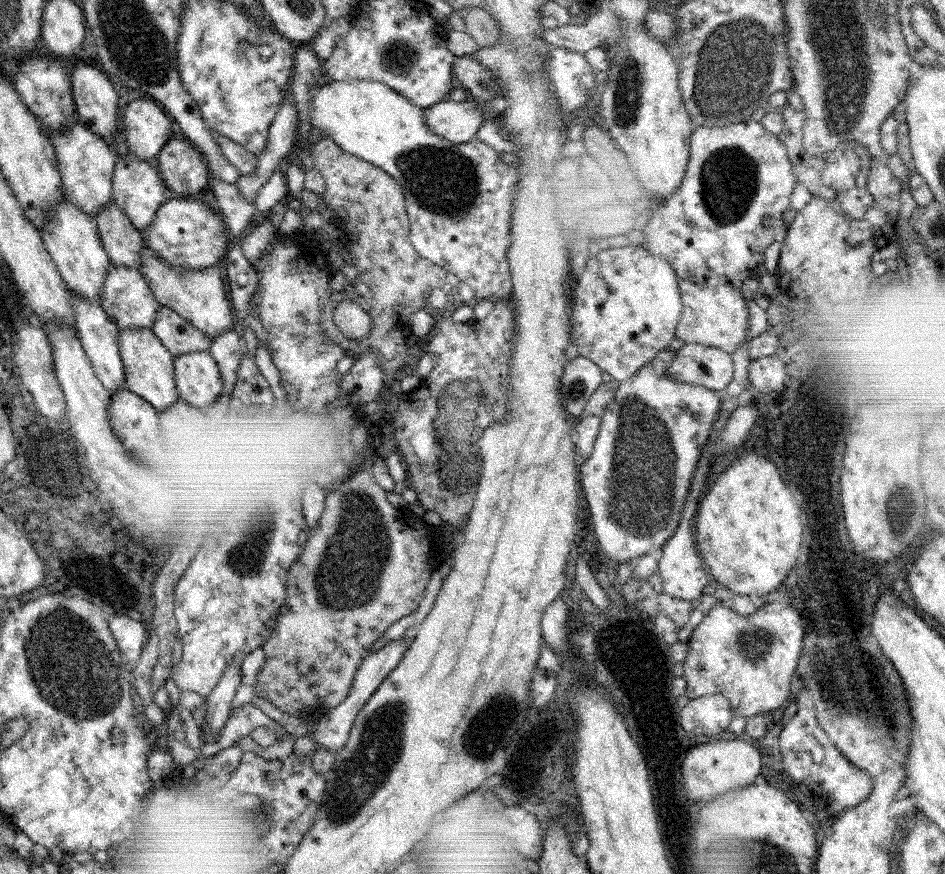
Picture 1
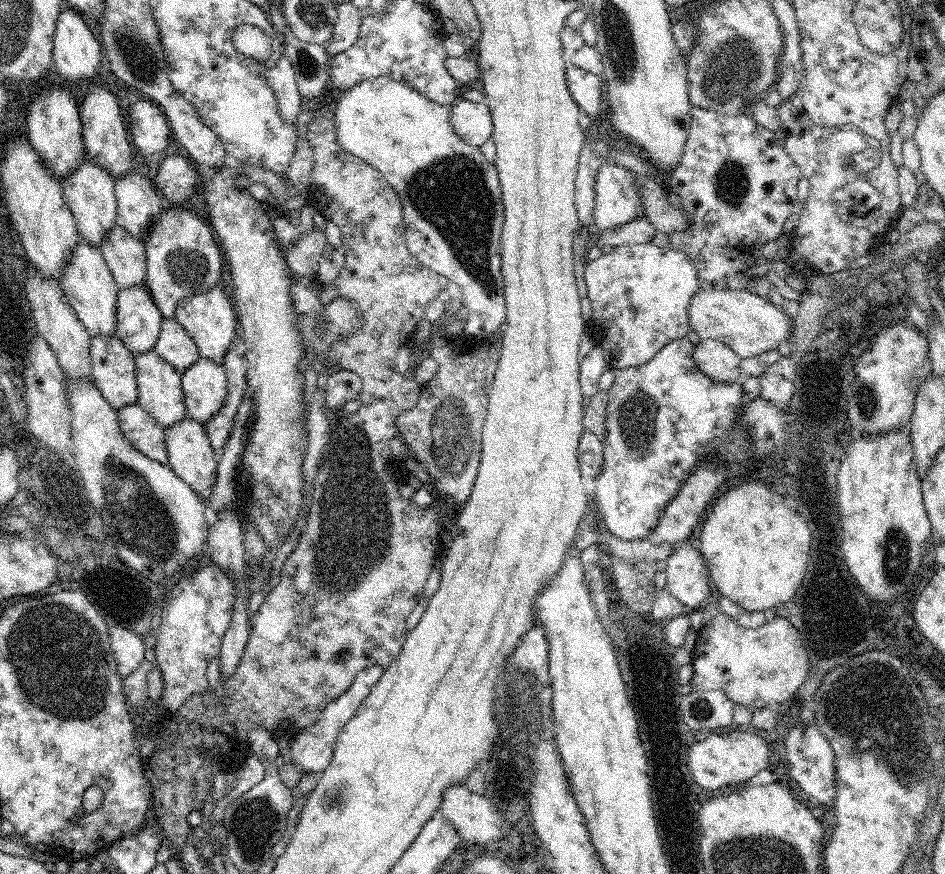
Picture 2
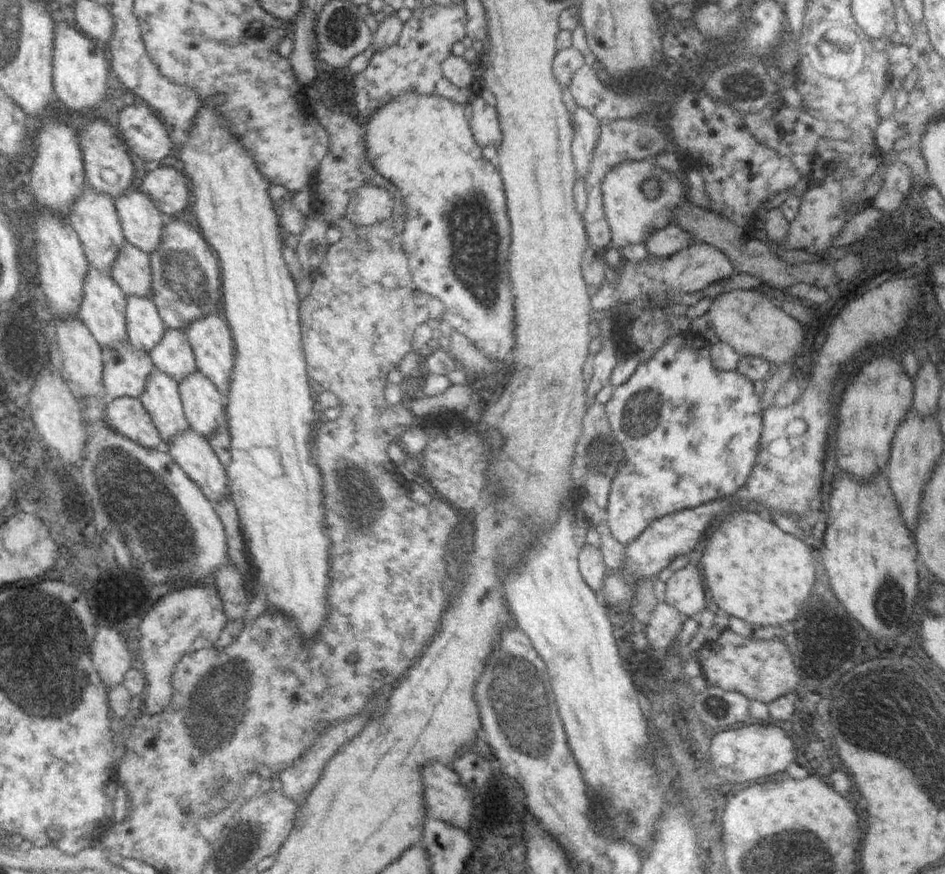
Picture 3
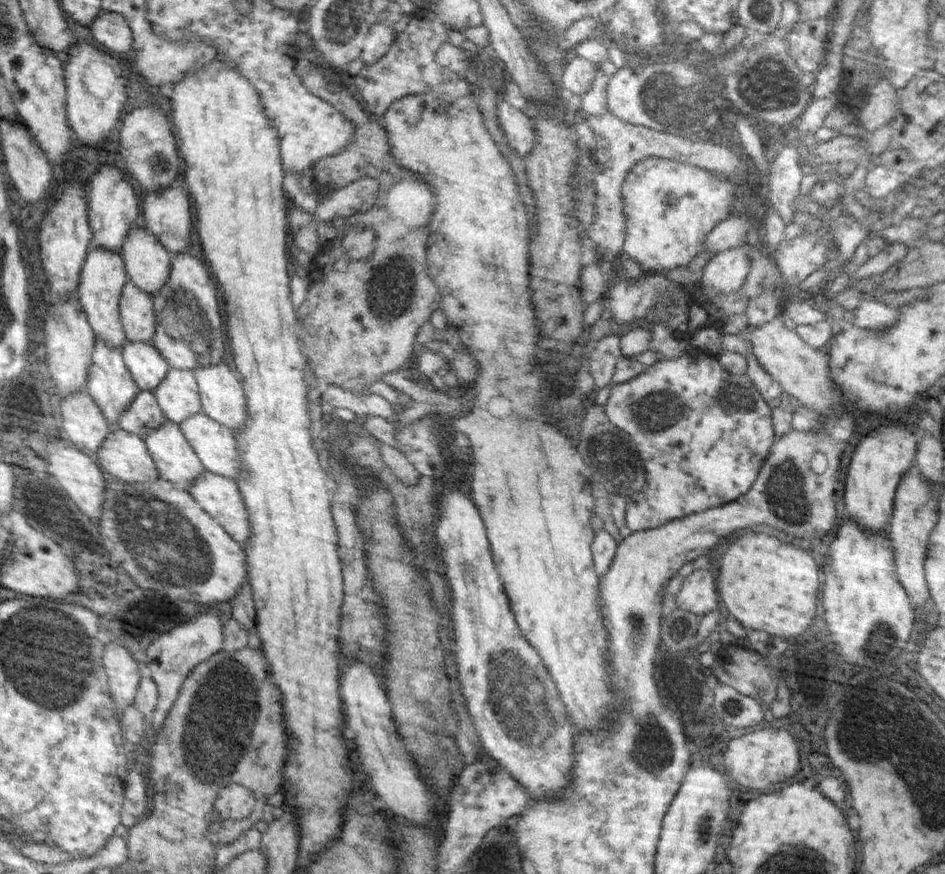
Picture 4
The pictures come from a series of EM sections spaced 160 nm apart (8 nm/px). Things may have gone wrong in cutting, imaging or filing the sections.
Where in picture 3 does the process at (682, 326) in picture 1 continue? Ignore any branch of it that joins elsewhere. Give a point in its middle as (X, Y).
(747, 319)

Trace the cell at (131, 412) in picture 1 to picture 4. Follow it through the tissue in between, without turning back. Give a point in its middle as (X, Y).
(124, 454)

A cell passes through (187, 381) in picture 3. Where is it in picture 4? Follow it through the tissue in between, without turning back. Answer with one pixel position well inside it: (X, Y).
(214, 443)

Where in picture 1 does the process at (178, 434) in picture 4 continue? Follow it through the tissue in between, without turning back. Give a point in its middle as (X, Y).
(149, 366)

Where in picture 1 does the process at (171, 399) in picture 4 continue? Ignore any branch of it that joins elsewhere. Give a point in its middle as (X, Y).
(180, 337)

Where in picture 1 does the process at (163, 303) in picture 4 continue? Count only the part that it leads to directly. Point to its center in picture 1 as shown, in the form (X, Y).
(186, 232)

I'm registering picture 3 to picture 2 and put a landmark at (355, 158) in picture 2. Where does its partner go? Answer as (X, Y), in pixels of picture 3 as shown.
(361, 166)

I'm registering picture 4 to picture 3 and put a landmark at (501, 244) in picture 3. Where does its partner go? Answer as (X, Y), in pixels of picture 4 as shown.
(507, 238)

